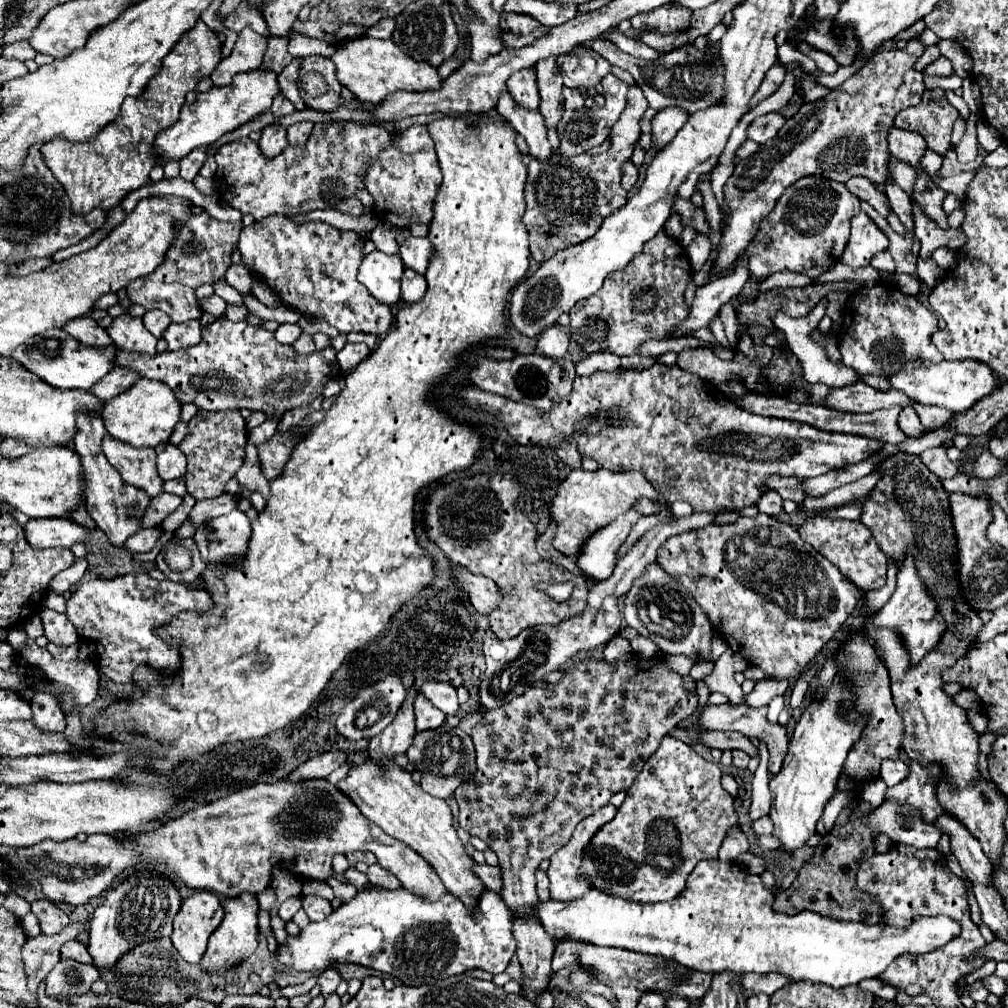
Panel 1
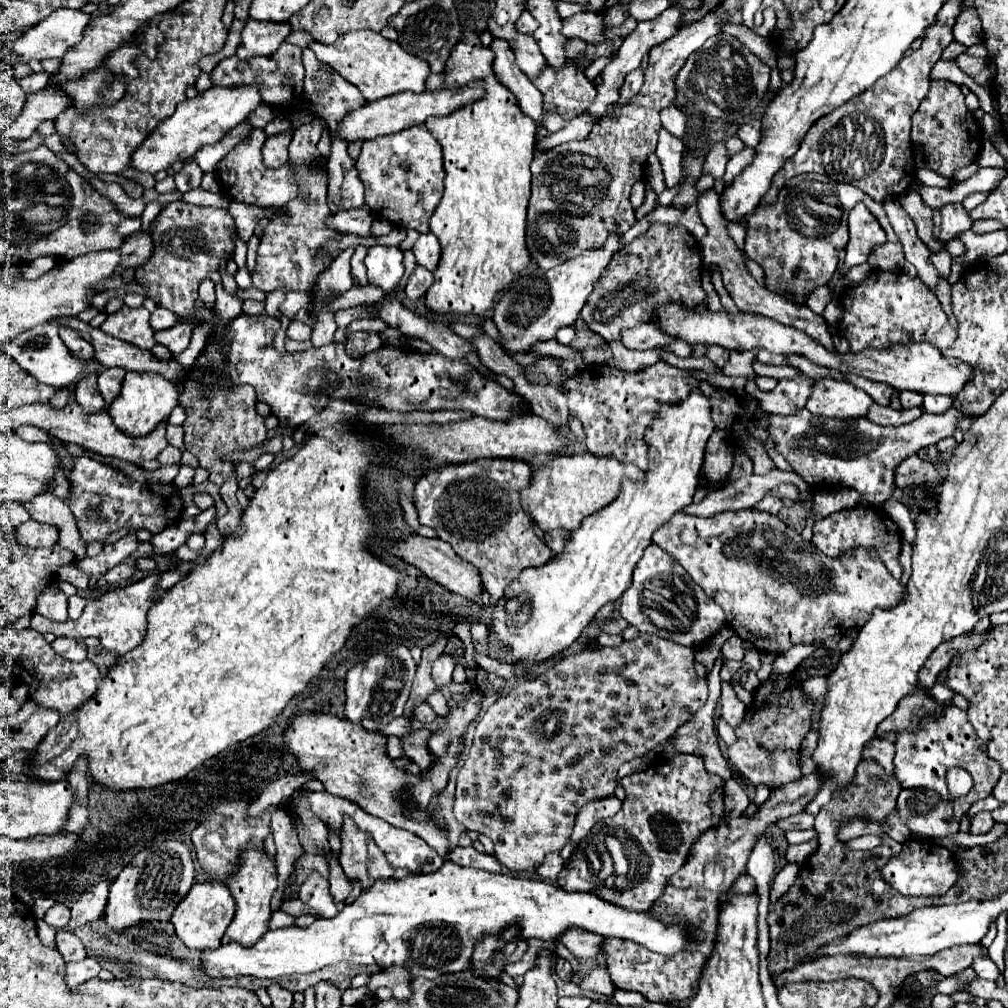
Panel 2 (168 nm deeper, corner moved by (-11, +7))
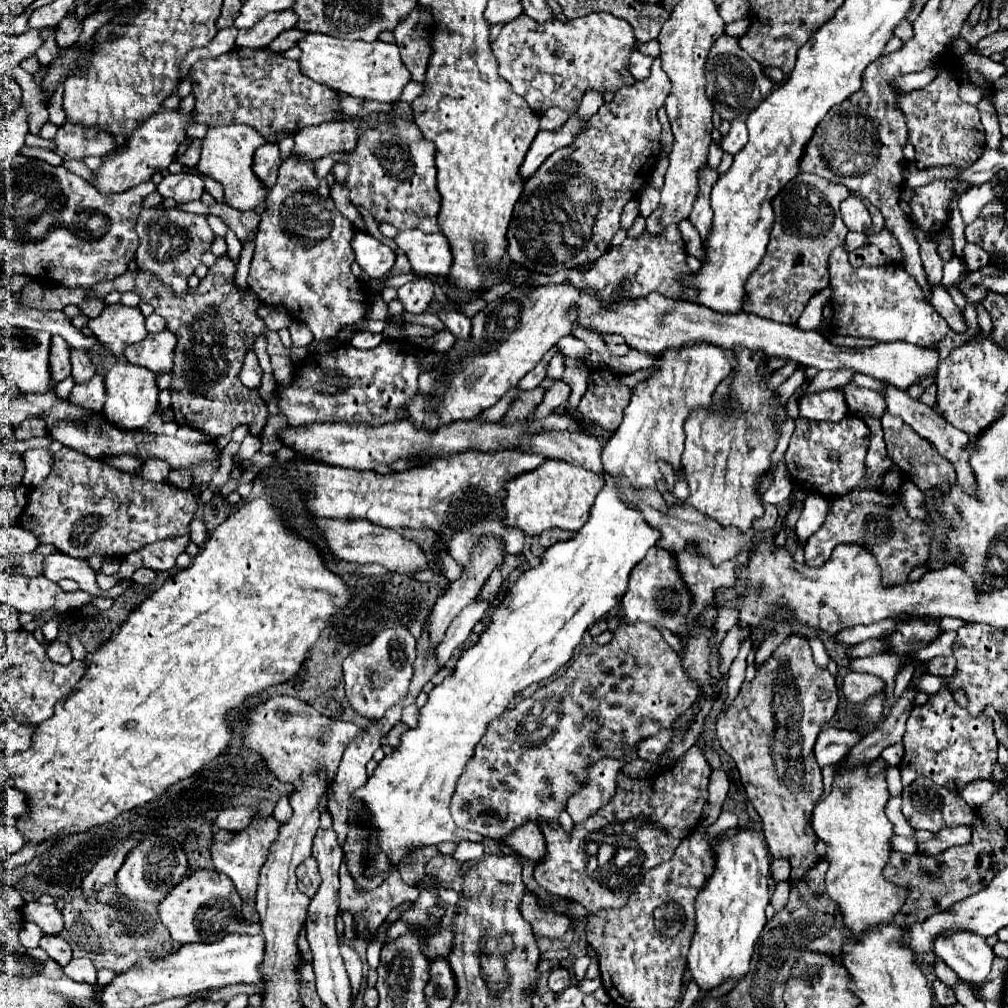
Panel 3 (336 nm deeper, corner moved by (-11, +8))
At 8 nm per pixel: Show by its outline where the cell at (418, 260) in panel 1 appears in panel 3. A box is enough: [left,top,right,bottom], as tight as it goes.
[393,229,451,277]

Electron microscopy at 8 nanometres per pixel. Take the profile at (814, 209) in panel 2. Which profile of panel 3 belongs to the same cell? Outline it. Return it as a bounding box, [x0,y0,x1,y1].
[743,173,851,323]

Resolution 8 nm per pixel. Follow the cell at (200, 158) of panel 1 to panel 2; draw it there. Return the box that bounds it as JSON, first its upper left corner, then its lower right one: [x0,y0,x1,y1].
[175,162,203,194]

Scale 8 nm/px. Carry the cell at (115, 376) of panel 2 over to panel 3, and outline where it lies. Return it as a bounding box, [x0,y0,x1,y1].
[69,375,105,411]

